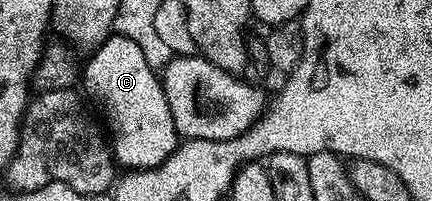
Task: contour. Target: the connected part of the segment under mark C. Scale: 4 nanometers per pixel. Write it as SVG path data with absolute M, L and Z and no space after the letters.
M112 33L91 52L91 59L84 65L82 79L87 89L102 103L113 131L110 133L111 150L115 162L127 170L146 170L162 164L178 147L180 136L172 121L167 95L163 91L159 74L149 65L140 45L132 39Z

